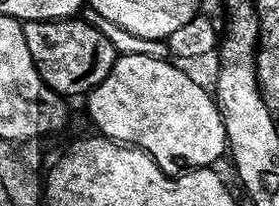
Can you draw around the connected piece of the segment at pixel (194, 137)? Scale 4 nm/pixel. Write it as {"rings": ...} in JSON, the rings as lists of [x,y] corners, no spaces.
{"rings":[[[125,53],[118,56],[107,79],[89,90],[89,117],[98,134],[145,150],[155,164],[167,174],[177,175],[190,169],[216,166],[217,160],[227,153],[225,128],[221,112],[217,109],[214,94],[209,93],[189,73],[184,73],[180,64],[161,57],[148,57],[145,53]]]}

